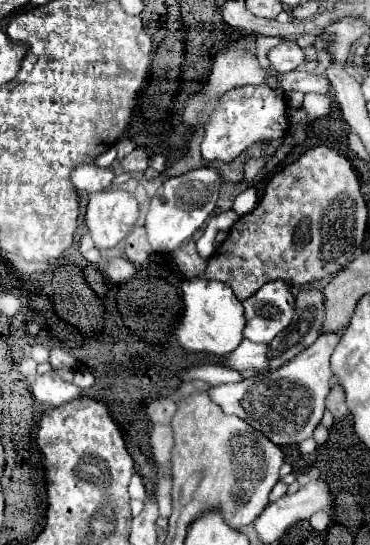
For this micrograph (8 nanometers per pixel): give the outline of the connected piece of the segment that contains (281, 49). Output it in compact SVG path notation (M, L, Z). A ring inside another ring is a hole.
M281 42L275 48L269 50L267 54L273 70L277 72L289 72L295 70L297 66L301 66L305 62L303 50L295 44L295 42Z

